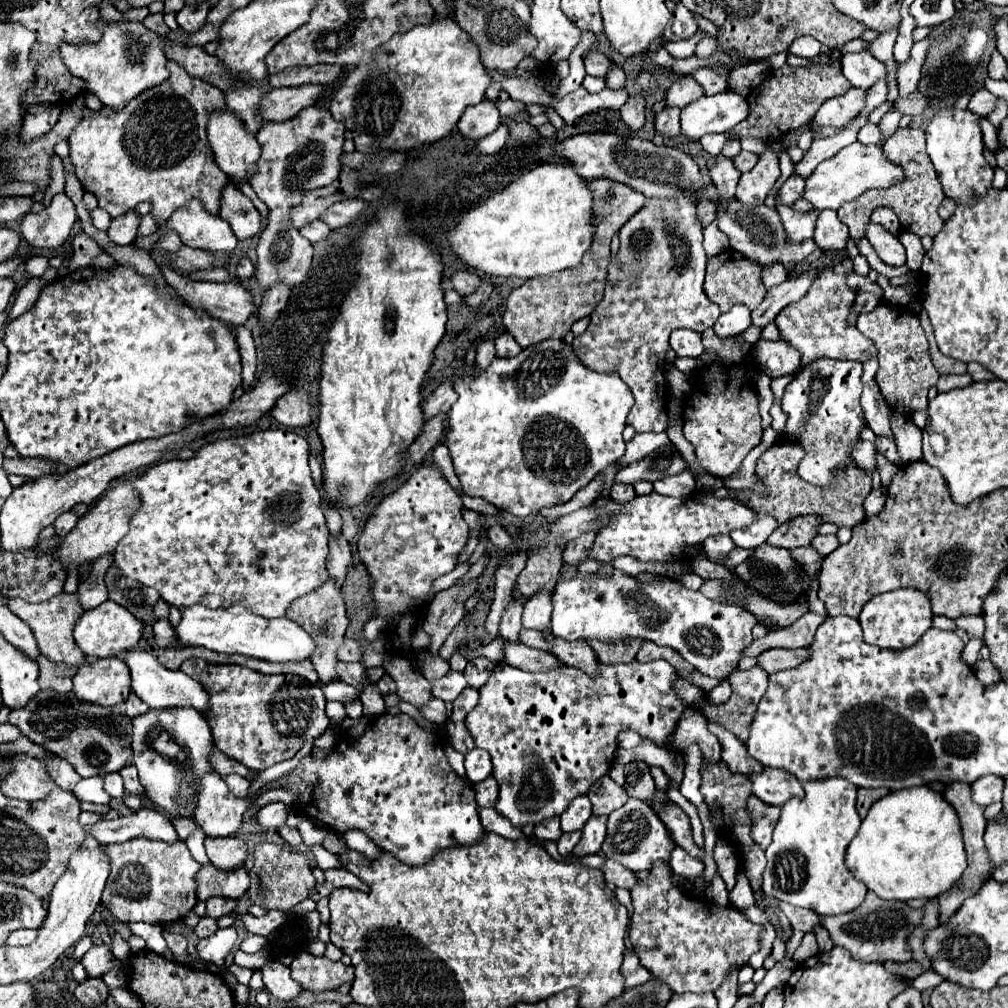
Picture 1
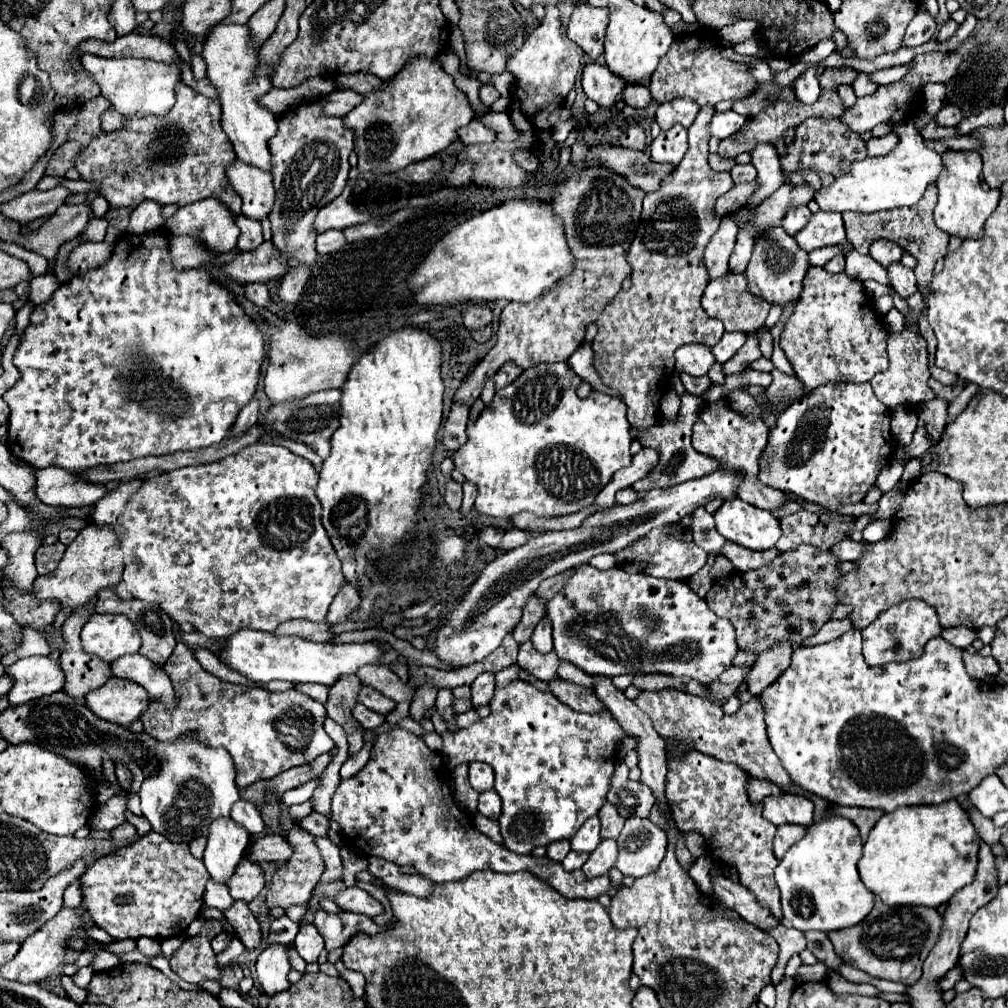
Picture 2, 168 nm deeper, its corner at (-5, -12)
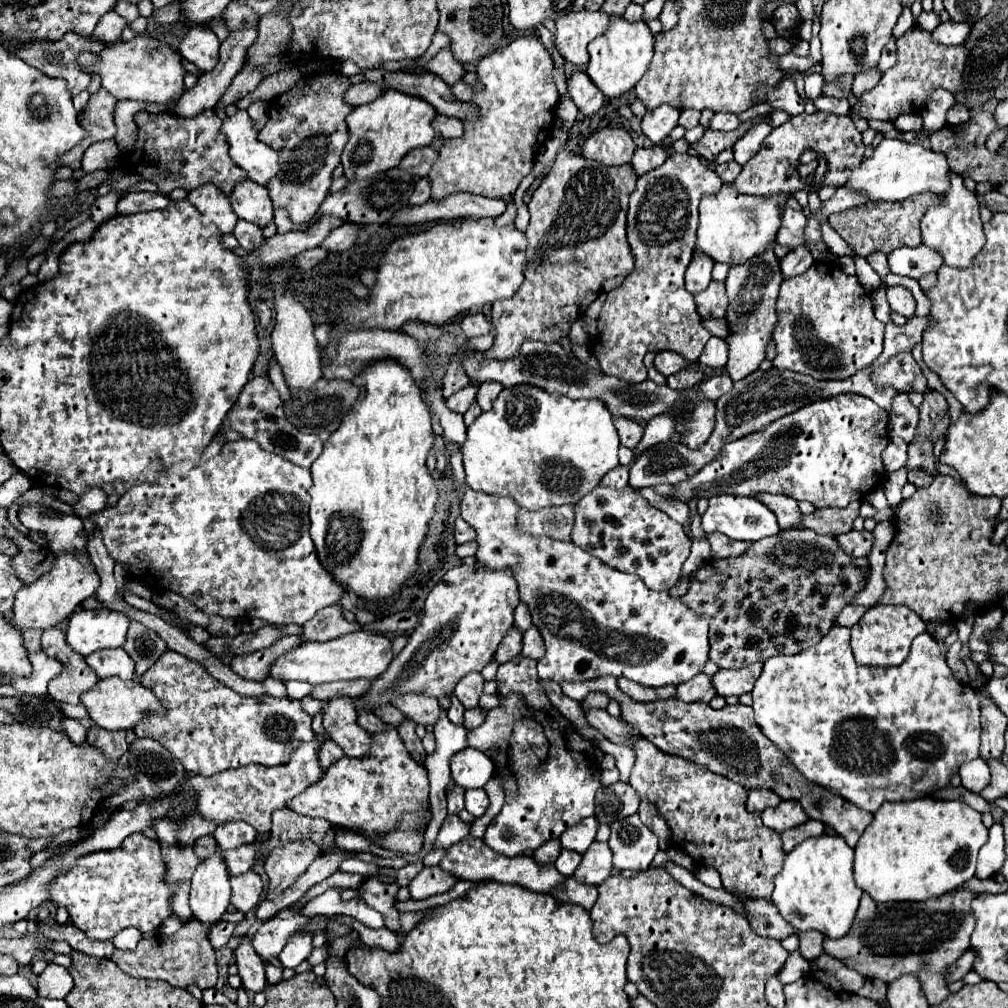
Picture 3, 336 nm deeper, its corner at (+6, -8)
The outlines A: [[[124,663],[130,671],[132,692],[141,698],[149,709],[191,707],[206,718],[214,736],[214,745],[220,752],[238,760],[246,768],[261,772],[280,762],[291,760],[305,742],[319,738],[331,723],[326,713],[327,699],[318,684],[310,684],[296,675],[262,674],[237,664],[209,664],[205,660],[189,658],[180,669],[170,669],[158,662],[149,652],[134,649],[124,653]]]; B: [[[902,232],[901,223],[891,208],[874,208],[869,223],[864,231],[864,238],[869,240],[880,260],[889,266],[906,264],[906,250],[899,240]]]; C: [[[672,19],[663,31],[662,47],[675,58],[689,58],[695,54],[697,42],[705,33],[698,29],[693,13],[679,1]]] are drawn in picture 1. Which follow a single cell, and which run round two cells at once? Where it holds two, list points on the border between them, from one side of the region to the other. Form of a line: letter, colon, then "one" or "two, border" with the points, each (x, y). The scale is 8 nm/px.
A: two, border (179, 669), (195, 679), (206, 691), (209, 697), (207, 720)
B: two, border (870, 221), (878, 223), (898, 237)
C: two, border (698, 29), (687, 39), (672, 40), (663, 38)

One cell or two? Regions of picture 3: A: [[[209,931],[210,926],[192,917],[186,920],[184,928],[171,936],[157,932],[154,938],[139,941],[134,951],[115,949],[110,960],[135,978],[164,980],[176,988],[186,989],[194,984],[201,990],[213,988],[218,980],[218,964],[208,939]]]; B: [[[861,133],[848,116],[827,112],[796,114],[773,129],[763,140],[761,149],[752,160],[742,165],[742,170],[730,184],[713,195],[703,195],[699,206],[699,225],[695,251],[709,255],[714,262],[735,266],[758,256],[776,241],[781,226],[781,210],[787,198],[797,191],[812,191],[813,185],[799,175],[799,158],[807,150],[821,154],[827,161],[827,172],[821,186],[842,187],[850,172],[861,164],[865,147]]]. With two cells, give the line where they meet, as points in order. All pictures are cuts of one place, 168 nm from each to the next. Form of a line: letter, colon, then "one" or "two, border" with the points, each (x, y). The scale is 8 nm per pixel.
A: one
B: two, border (729, 185), (743, 193), (771, 195), (783, 192), (789, 195)

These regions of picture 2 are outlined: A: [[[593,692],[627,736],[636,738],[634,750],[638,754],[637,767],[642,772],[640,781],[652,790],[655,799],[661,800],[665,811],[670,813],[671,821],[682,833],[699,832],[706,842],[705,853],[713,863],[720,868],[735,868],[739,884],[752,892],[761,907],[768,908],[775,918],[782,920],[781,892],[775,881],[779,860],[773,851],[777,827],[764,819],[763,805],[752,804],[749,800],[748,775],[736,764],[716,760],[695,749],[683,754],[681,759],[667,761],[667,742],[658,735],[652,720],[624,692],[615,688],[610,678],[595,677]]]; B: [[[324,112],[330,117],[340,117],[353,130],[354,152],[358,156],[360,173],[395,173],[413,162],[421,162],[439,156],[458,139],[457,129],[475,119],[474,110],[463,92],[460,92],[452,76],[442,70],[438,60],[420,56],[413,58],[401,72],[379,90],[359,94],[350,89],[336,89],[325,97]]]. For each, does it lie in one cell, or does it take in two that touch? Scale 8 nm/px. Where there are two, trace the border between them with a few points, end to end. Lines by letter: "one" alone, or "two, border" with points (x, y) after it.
A: two, border (668, 761), (666, 764), (663, 793), (669, 810)
B: two, border (365, 95), (360, 103), (342, 117)

